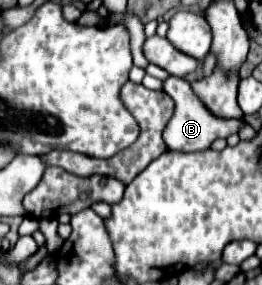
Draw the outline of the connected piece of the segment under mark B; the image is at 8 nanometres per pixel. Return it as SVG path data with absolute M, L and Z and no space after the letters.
M170 76L168 80L164 80L164 90L168 92L168 96L172 96L176 108L174 108L174 116L170 118L166 130L164 130L164 142L168 144L168 150L176 150L176 152L200 152L210 148L210 144L216 138L228 138L230 134L238 134L240 128L244 126L244 120L220 120L218 116L214 116L212 112L208 112L206 104L202 104L202 100L198 100L198 96L194 94L194 90L190 88L190 82L186 82L184 78L174 78Z

